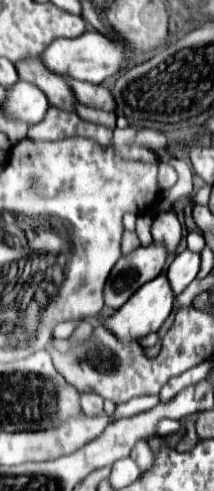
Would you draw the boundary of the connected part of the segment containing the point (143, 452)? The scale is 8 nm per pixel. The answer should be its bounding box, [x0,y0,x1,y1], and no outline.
[132,441,152,473]

